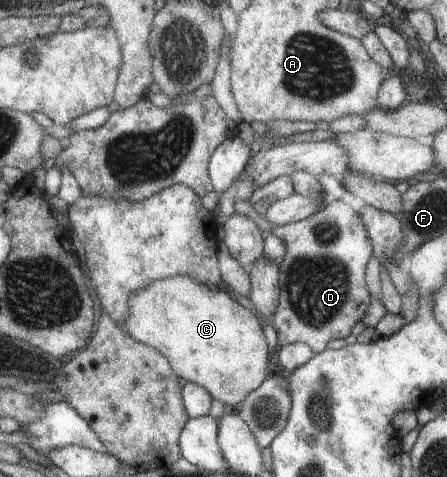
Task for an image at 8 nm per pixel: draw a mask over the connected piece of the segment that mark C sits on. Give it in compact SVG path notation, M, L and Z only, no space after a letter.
M189 276L157 280L129 298L129 312L129 318L121 325L124 332L136 342L159 350L172 364L177 375L189 383L203 386L213 399L225 404L227 410L236 408L270 376L269 346L262 324L259 324L253 312L243 308L229 292L225 292L225 288L219 288L219 292L211 292L209 286Z

